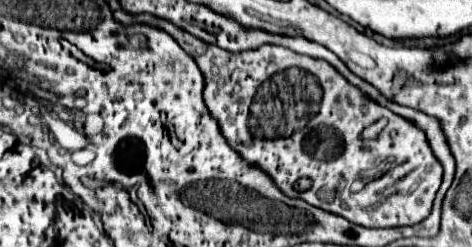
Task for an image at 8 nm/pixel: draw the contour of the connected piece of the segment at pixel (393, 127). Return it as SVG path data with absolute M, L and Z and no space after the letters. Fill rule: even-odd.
M158 18L154 24L160 26L162 30L166 30L166 32L170 32L170 36L174 36L174 40L178 40L178 44L202 68L202 74L206 78L204 102L206 102L208 110L214 116L218 116L218 122L222 124L222 134L230 140L232 148L236 148L242 154L242 158L250 160L252 164L258 164L264 172L268 172L270 178L278 184L278 188L282 188L282 192L286 192L292 198L304 198L308 204L314 204L314 206L324 208L328 212L340 214L346 220L350 220L354 224L362 224L366 228L412 226L412 224L420 224L430 214L434 196L436 196L436 192L440 188L440 182L442 182L442 164L434 156L424 130L418 128L412 120L402 118L402 116L390 112L388 108L380 106L372 98L368 98L360 88L352 86L332 64L328 64L326 60L316 60L316 58L312 58L312 64L308 64L308 58L310 56L300 56L300 54L296 54L296 52L292 52L292 50L288 50L284 46L274 46L274 44L262 44L256 50L248 50L248 52L240 52L240 54L230 54L228 50L216 50L212 44L202 42L200 38L196 38L190 32L174 26L168 20ZM292 66L298 66L298 68L302 68L302 70L306 70L306 72L310 72L310 74L314 74L318 78L318 82L320 82L320 86L324 90L320 112L302 130L294 132L288 138L268 140L268 138L256 138L256 136L252 136L252 132L248 128L248 110L250 110L252 98L256 94L256 88L264 80L268 80L272 74L276 74L278 70L286 70L286 68L292 68ZM380 116L386 116L388 118L388 130L382 130L378 134L378 138L374 138L374 140L362 142L360 132L366 126L370 126L372 122L376 122ZM376 156L380 158L380 162L390 162L392 164L390 176L376 178L376 182L372 182L372 186L366 186L362 192L350 192L350 184L358 178L358 172L360 170L368 170L368 168L378 166L378 162L374 162ZM300 178L310 178L312 180L312 186L306 192L300 192L300 190L294 188L294 184Z

